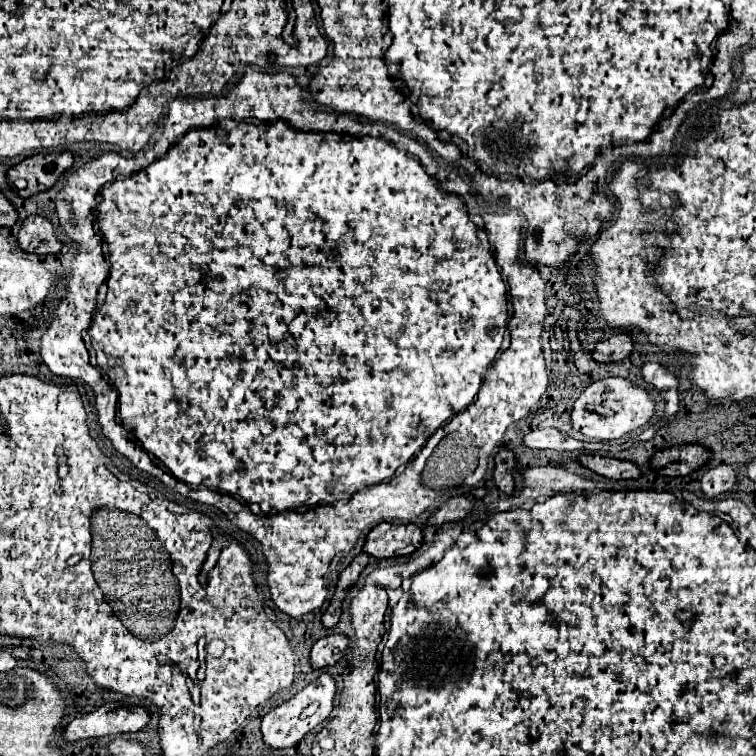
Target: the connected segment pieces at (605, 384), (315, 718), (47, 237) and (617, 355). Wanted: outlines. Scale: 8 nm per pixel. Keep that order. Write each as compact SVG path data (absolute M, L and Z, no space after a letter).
M610 376L598 382L592 382L576 400L572 408L572 426L594 440L618 440L634 430L640 430L650 424L654 416L656 402L650 398L650 392L642 386L632 384L626 378Z
M322 672L316 680L312 680L304 690L296 692L290 700L286 700L284 704L272 708L264 718L262 718L262 736L264 742L272 748L286 748L286 746L294 746L296 742L300 742L310 730L314 730L318 724L322 724L332 708L334 708L334 694L336 694L336 680L332 674Z
M28 216L18 234L18 242L22 250L36 254L58 254L64 246L64 242L58 240L52 222L44 216Z
M620 332L620 334L614 334L612 338L608 340L602 340L596 350L594 350L594 358L598 362L620 362L624 358L628 358L634 350L634 340L628 332Z

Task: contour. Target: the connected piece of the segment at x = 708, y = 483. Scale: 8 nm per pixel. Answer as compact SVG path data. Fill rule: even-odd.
M720 464L716 468L706 470L704 476L700 478L702 492L708 498L718 498L718 496L726 494L734 484L736 484L736 472L726 464Z

